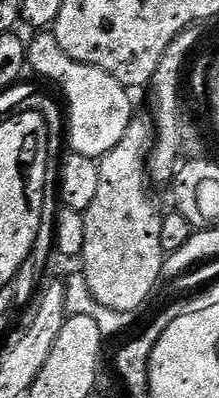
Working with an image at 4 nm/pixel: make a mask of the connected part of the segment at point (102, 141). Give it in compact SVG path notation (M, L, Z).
M39 32L34 35L35 39L29 42L29 66L33 71L47 70L47 74L53 81L59 82L63 94L67 97L65 101L65 117L69 123L67 128L66 141L74 153L86 158L103 158L110 150L117 148L121 136L125 136L125 128L129 128L133 111L131 111L131 98L128 87L123 86L109 72L101 72L101 68L74 62L69 56L63 54L63 50L57 44L54 33Z

